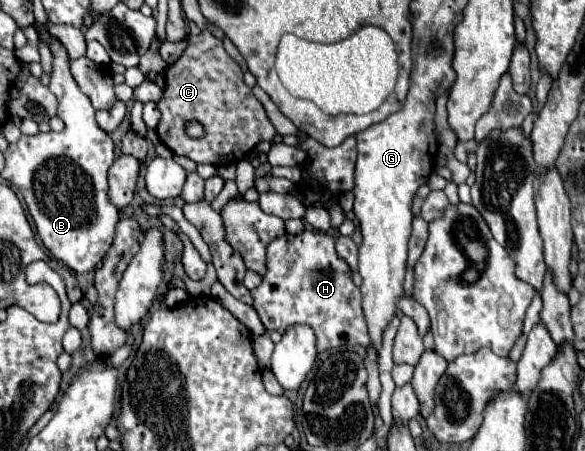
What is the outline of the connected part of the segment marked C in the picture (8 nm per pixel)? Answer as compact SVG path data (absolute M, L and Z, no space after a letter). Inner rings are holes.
M207 30L197 36L189 34L185 40L189 44L179 60L167 66L167 84L161 100L157 102L161 112L161 120L157 124L159 140L173 154L187 156L197 164L223 166L231 164L231 156L235 164L249 156L257 142L271 142L277 132L269 122L263 104L243 82L241 66L225 52L223 42ZM191 118L205 126L205 136L201 140L191 140L183 130L183 124Z

